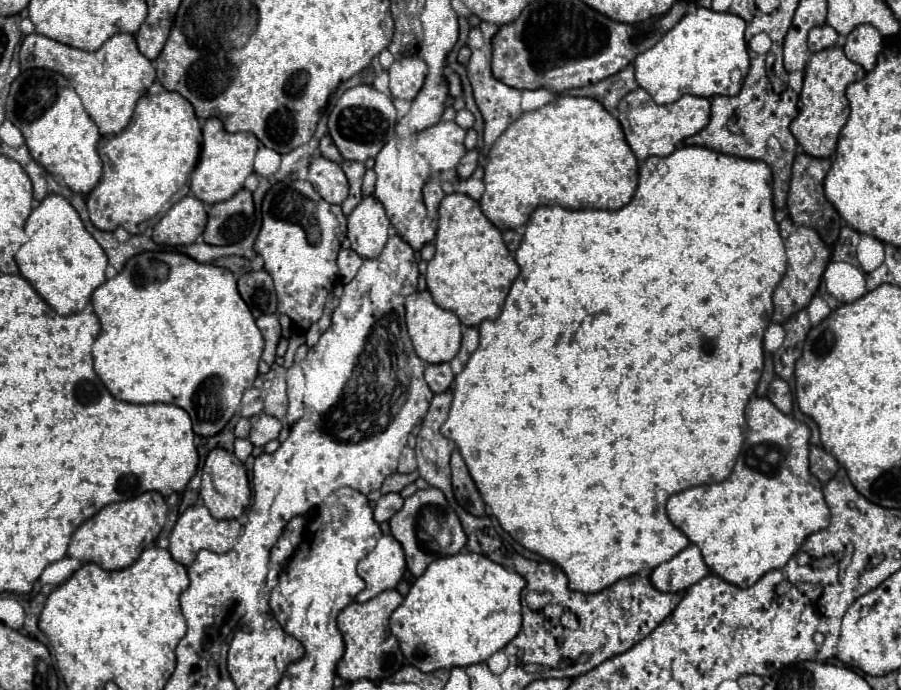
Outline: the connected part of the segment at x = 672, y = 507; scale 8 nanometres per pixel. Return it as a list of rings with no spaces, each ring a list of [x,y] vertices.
[[[752,397],[748,401],[746,421],[750,431],[732,475],[722,483],[698,485],[680,491],[666,503],[668,519],[688,537],[690,543],[700,547],[710,571],[740,589],[748,589],[764,573],[784,567],[808,535],[824,529],[830,523],[830,511],[822,497],[822,485],[808,471],[810,429],[778,411],[766,397]]]

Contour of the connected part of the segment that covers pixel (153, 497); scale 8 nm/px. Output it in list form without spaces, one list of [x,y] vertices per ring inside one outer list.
[[[146,491],[134,499],[110,503],[74,531],[68,555],[98,563],[104,569],[130,567],[146,547],[154,545],[166,525],[166,517],[168,505],[158,491]]]

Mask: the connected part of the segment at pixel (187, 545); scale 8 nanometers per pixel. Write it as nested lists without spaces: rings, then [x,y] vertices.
[[[192,505],[188,507],[180,519],[176,521],[172,533],[170,533],[170,555],[182,563],[182,565],[190,565],[194,559],[196,559],[196,553],[200,549],[208,549],[208,551],[214,551],[214,553],[226,553],[234,547],[236,539],[240,535],[240,523],[236,519],[226,519],[226,521],[220,521],[220,519],[214,519],[210,515],[210,511],[204,507],[204,505]]]

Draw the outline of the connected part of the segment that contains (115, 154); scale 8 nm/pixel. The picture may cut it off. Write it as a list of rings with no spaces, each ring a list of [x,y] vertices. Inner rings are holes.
[[[170,91],[144,95],[128,127],[118,135],[106,137],[98,147],[104,175],[86,201],[92,225],[100,231],[122,227],[130,235],[152,229],[172,207],[172,195],[190,179],[200,155],[200,141],[200,123],[182,95]]]

